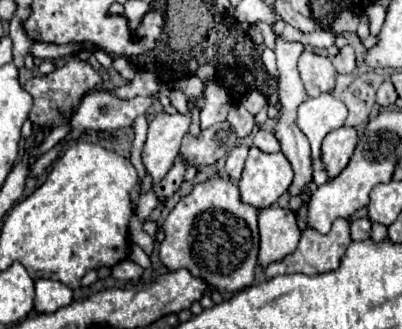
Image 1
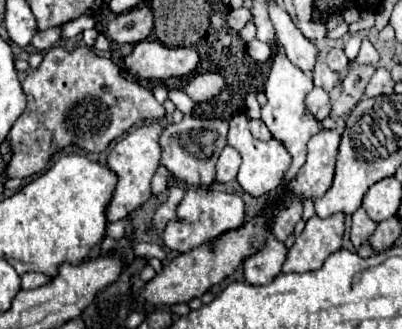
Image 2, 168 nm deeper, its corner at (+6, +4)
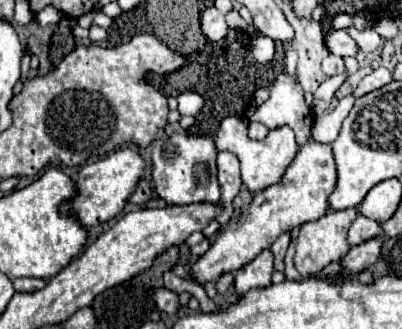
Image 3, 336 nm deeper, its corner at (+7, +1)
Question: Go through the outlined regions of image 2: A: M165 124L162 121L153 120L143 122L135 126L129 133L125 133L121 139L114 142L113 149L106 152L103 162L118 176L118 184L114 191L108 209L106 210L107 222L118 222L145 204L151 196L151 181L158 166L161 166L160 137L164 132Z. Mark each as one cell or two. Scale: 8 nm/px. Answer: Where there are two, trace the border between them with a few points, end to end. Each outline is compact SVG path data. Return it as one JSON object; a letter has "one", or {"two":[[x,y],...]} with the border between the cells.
{"A":"one"}

